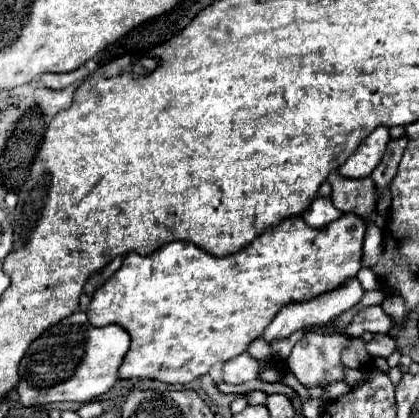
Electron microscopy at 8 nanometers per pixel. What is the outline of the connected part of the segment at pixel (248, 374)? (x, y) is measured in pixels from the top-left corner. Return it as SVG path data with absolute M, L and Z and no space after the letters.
M243 353L223 365L223 381L231 383L231 385L251 381L257 375L259 375L259 361L253 359L249 353Z

